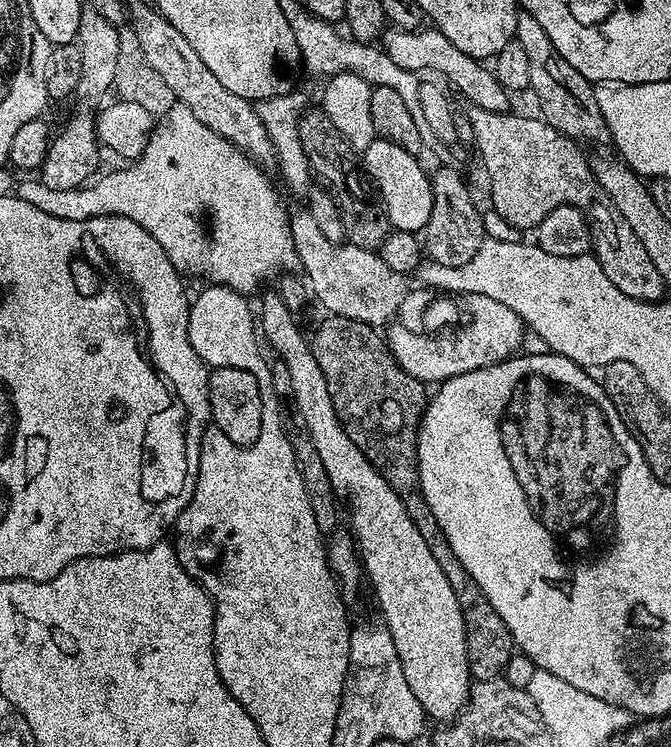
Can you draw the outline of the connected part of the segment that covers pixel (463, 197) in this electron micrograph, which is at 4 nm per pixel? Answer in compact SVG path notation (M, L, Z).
M440 166L435 173L431 173L432 181L432 205L430 206L430 222L426 222L422 233L422 248L427 259L438 262L442 266L462 266L465 262L470 262L474 254L478 251L478 246L482 246L486 235L484 220L480 217L480 212L476 209L476 204L472 201L472 196L468 193L468 188L464 185L464 180L455 172L452 166Z

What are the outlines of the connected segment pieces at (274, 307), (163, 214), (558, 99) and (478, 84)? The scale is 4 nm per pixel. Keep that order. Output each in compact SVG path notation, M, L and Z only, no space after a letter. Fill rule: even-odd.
M272 290L268 292L260 300L260 308L258 304L258 332L262 337L263 343L268 344L276 351L275 355L282 361L286 362L286 370L290 373L290 397L291 403L296 403L296 412L300 416L304 416L304 428L309 440L312 441L314 450L318 450L318 458L322 458L322 466L326 466L326 474L330 474L330 482L332 488L338 494L346 495L352 499L352 528L351 535L354 537L356 551L359 555L362 565L363 575L372 583L372 588L376 591L376 600L380 603L380 612L382 615L382 623L390 630L390 638L394 638L394 650L398 650L398 662L402 662L402 674L406 674L406 683L410 685L410 690L414 690L414 698L418 698L418 702L422 702L422 710L425 717L429 721L440 720L436 722L452 722L463 712L468 704L468 694L473 678L468 673L468 663L466 662L466 630L462 622L462 610L458 606L458 598L454 598L454 590L450 586L450 582L446 582L446 574L442 574L442 566L438 566L438 562L434 559L434 554L430 554L430 546L426 546L426 538L422 538L422 534L418 534L418 526L414 526L414 518L410 518L410 514L406 514L406 506L402 506L402 498L398 498L398 494L394 494L394 490L390 486L390 482L386 482L386 478L382 478L382 474L378 474L378 470L366 458L366 454L362 454L362 450L358 450L358 446L354 446L354 442L350 442L350 434L346 434L346 430L342 426L342 422L338 418L338 414L334 410L334 402L330 399L330 389L326 386L326 377L322 374L322 370L318 367L318 358L314 358L312 346L309 337L304 336L302 329L296 325L297 317L290 311L283 298L280 297L279 291Z
M117 98L112 102L99 109L96 137L114 155L124 160L137 159L129 168L112 172L100 181L97 179L74 190L54 190L46 186L43 179L24 178L21 184L19 181L15 185L14 195L42 210L42 214L56 216L59 220L89 220L99 216L130 218L130 222L138 222L138 226L142 226L142 230L146 230L146 234L150 234L150 238L166 250L166 258L170 258L177 272L193 272L209 285L221 284L236 292L252 294L263 280L272 280L285 270L297 267L290 212L284 209L275 186L268 181L269 173L265 169L255 164L246 153L238 151L226 138L214 134L210 126L202 126L202 122L194 118L194 110L185 104L175 103L168 113L159 117L157 124L160 125L152 132L154 118L145 107ZM203 208L208 211L208 228L212 231L212 237L208 237L200 225L200 211Z
M520 10L516 14L516 35L526 54L530 66L530 82L528 87L531 95L536 95L536 104L540 107L539 115L554 130L563 132L571 140L585 142L584 140L605 140L609 139L608 127L602 118L602 110L598 110L598 102L594 98L593 81L587 80L558 50L554 50L554 42L546 38L546 30L538 26L535 18L529 12Z
M421 26L415 30L410 28L389 27L386 32L388 44L386 51L390 58L402 66L403 70L424 74L427 68L433 68L437 72L437 77L443 78L449 85L453 84L462 95L465 96L467 103L473 108L481 108L487 112L507 113L508 100L510 93L505 88L498 86L498 78L494 78L491 67L487 63L470 58L470 54L462 54L446 34L442 34L431 26Z

